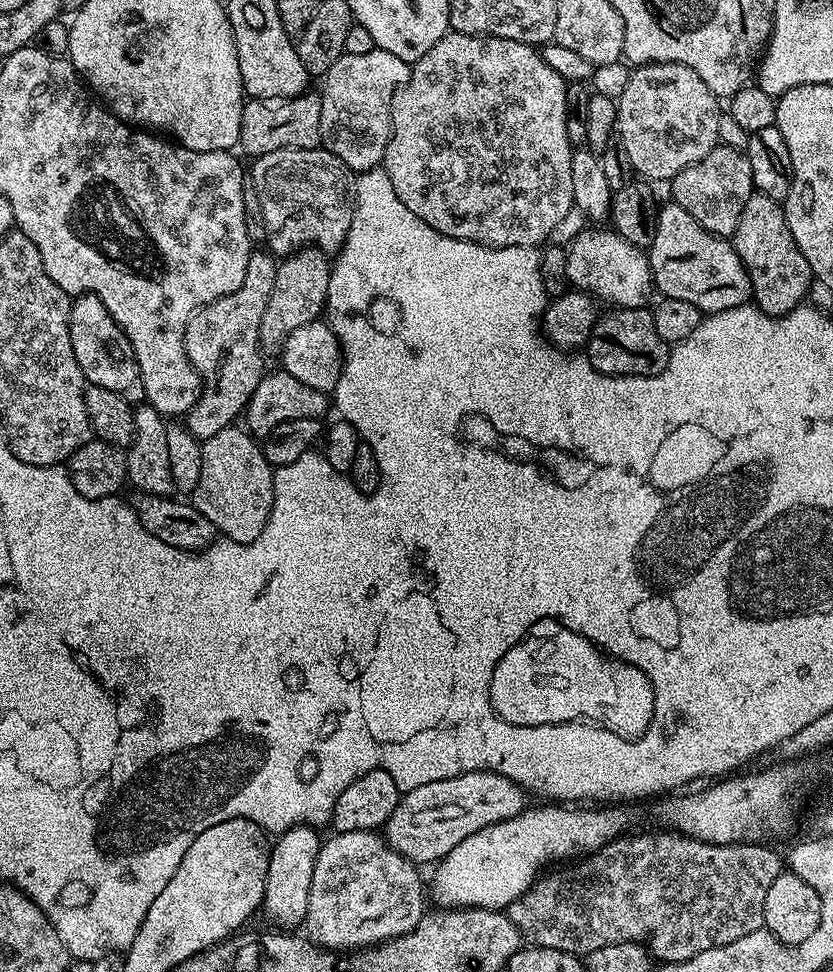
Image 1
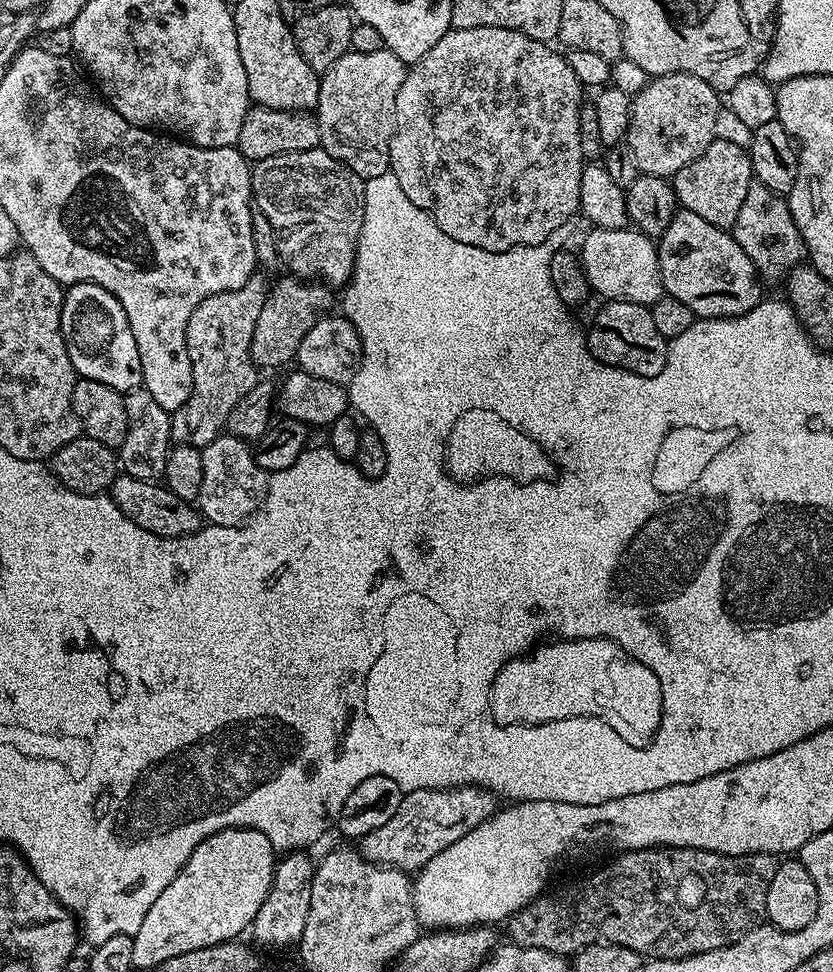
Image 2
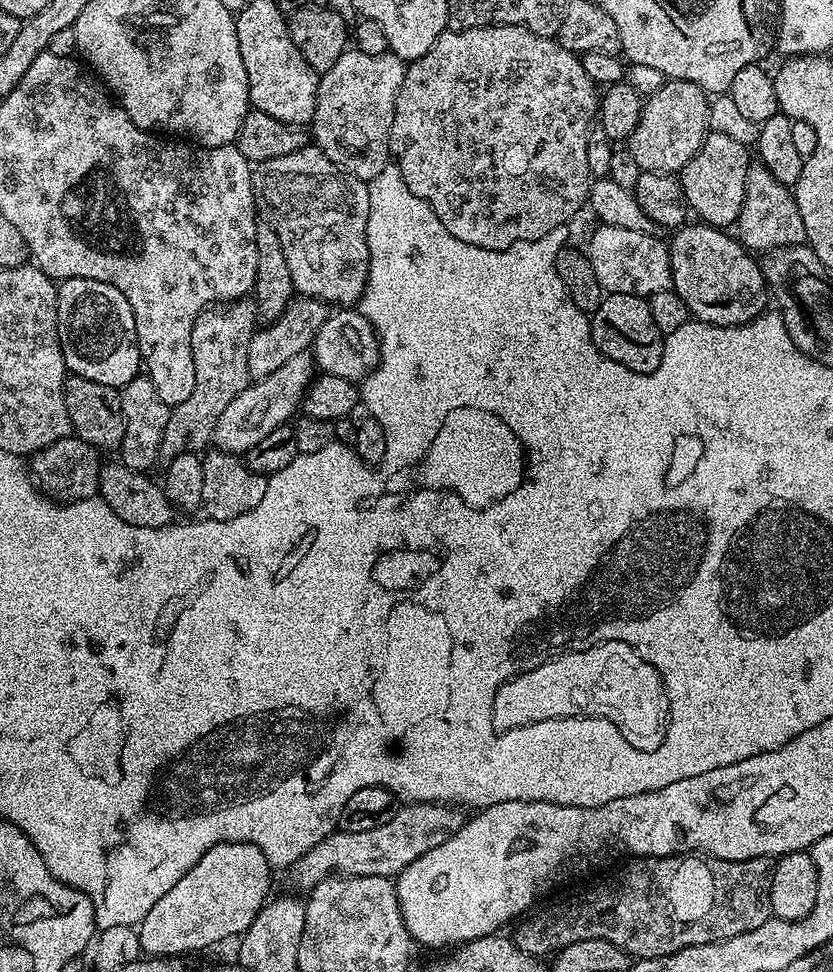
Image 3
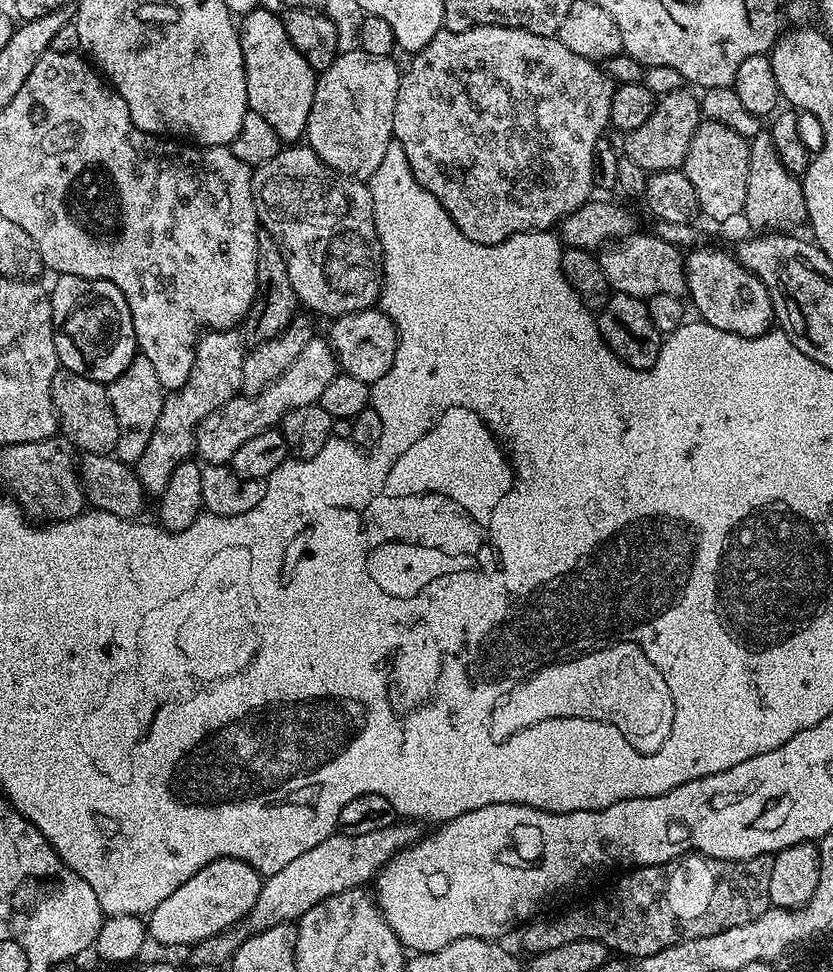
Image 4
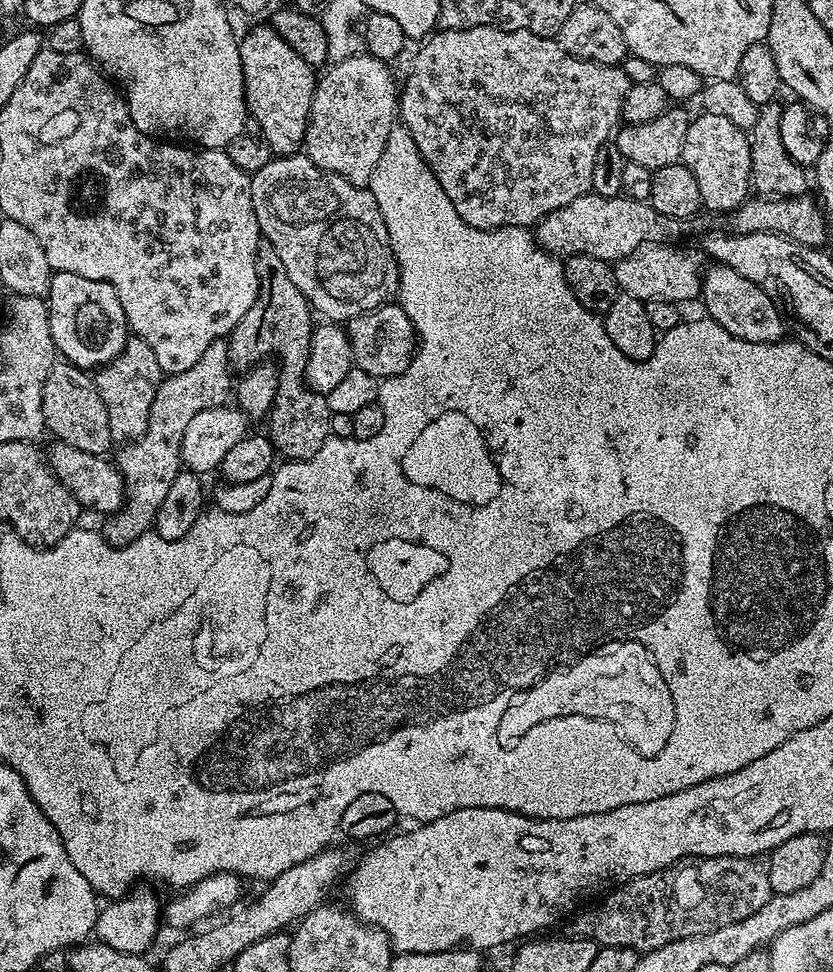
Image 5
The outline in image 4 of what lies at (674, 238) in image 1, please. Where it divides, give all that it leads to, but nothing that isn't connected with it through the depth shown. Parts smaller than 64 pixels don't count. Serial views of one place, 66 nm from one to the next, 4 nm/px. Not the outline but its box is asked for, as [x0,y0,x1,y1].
[684,247,774,336]

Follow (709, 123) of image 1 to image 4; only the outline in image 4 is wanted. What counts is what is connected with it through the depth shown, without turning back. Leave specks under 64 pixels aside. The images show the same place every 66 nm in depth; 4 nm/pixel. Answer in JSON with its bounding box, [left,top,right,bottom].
[623,90,701,174]

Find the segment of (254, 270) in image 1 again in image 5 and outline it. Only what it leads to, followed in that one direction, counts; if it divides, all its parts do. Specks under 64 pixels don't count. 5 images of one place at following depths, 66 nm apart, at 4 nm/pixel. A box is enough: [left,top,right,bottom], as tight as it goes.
[102,340,234,546]

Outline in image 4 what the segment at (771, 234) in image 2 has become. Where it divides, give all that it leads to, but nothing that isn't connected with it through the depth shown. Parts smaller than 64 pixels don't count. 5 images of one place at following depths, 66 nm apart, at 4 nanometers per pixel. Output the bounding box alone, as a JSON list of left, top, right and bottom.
[742,130,808,233]

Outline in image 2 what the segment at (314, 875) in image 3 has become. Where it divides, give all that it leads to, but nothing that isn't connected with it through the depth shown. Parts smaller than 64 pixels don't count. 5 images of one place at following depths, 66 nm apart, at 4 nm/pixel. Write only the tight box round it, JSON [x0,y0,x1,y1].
[358,786,498,874]

